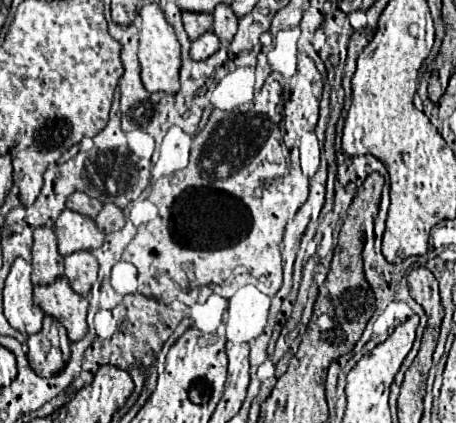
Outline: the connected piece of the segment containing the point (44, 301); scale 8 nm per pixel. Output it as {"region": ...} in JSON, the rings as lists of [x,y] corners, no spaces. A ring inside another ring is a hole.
{"region":[[[59,276],[53,284],[47,286],[35,286],[33,288],[33,300],[45,310],[45,314],[57,318],[69,334],[69,340],[81,340],[87,332],[87,298],[73,292],[69,286],[69,280],[65,276]]]}

